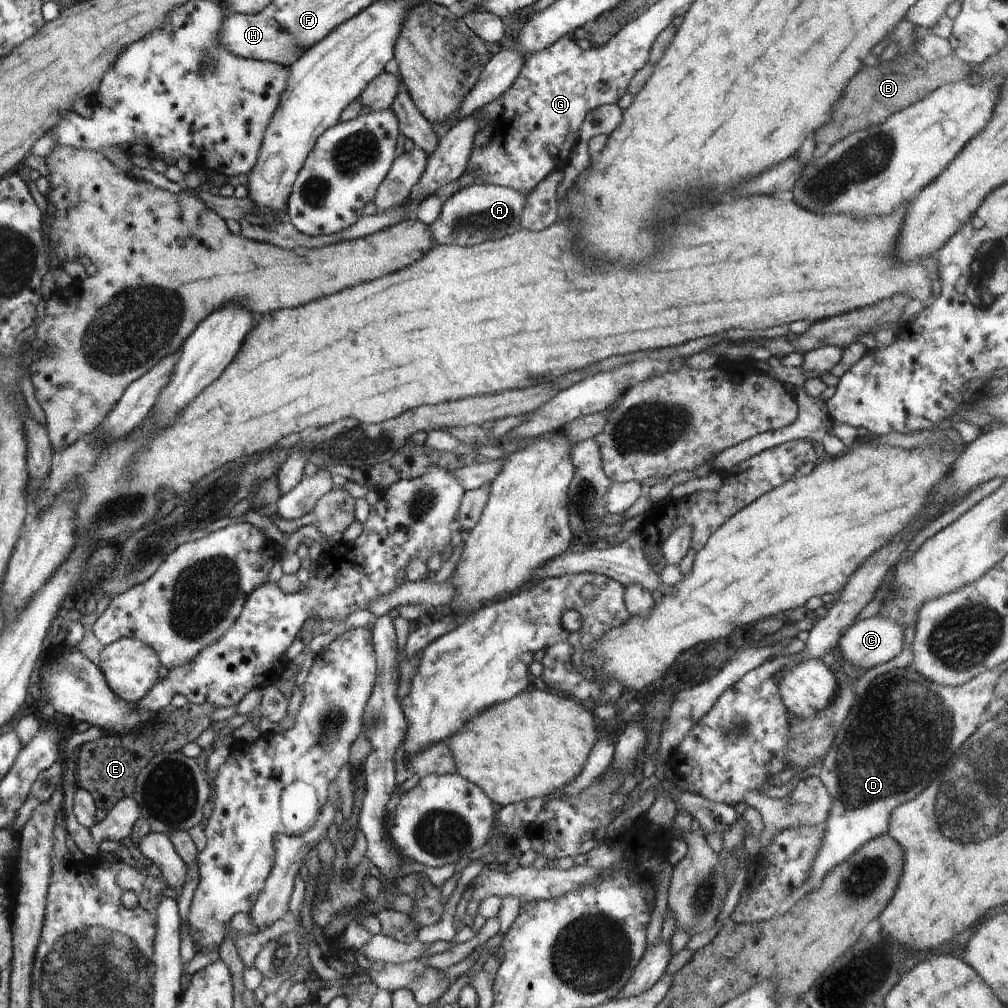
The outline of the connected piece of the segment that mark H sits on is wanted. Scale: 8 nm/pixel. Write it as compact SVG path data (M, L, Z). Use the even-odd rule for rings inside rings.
M266 11L253 14L227 13L224 22L222 22L222 32L218 32L218 42L220 42L222 46L226 46L226 50L232 52L234 56L268 61L288 68L307 51L306 48L300 48L300 46L298 46L298 40L294 40L294 38L273 19L272 14Z

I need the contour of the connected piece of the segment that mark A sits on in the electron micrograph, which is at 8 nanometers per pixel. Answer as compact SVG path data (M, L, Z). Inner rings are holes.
M478 184L461 188L443 202L438 220L430 225L434 244L469 247L485 240L496 240L514 234L520 227L520 216L526 204L527 194L510 187L493 184Z

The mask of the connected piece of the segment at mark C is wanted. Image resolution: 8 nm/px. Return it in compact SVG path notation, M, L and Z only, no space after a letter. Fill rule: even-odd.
M875 615L865 620L857 620L854 626L850 626L838 642L842 657L850 665L864 671L880 666L895 658L904 646L904 628L901 624L894 622L892 618Z

